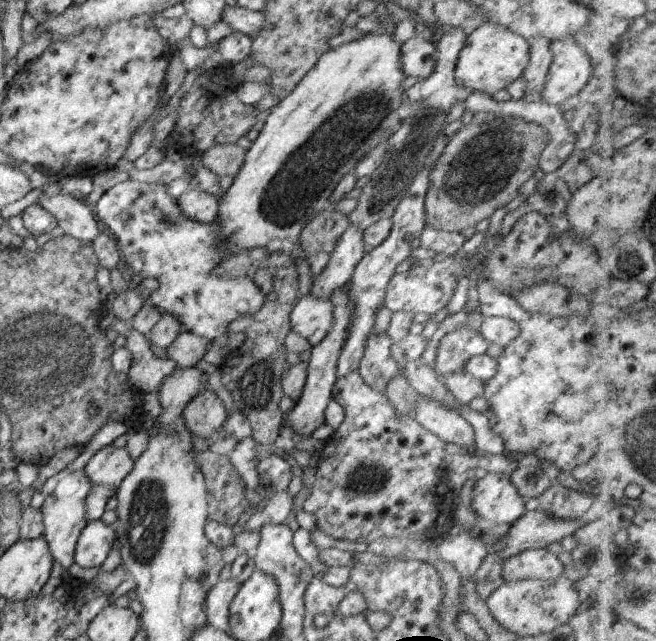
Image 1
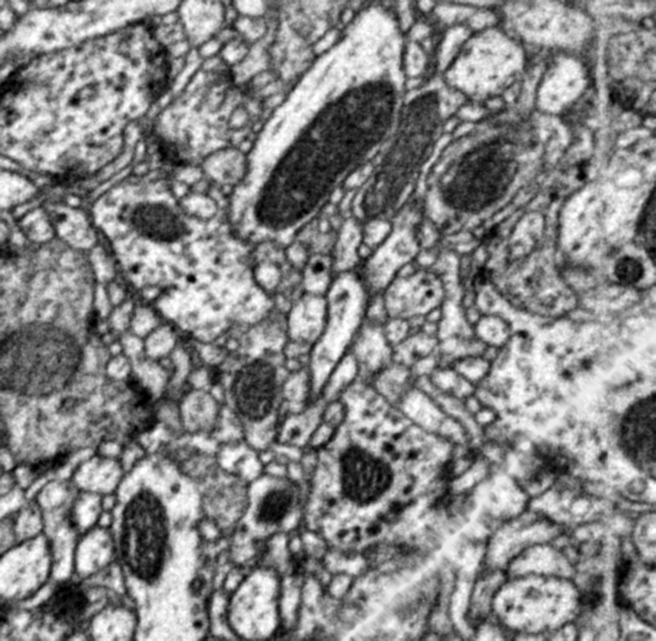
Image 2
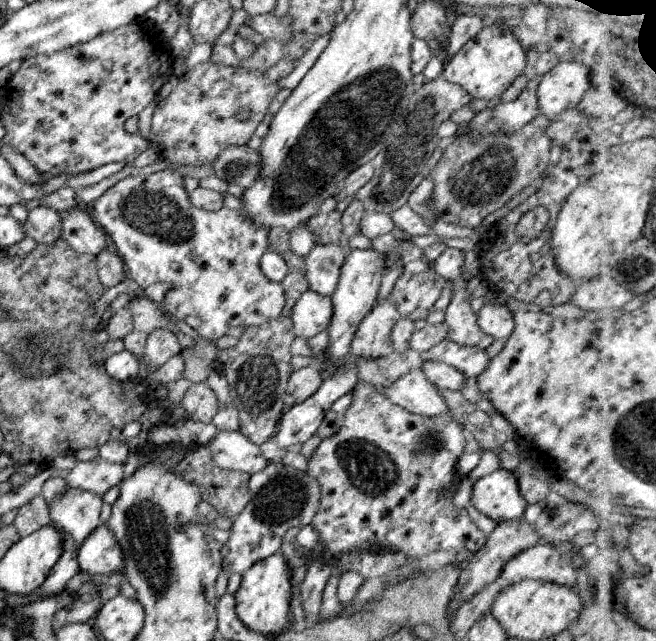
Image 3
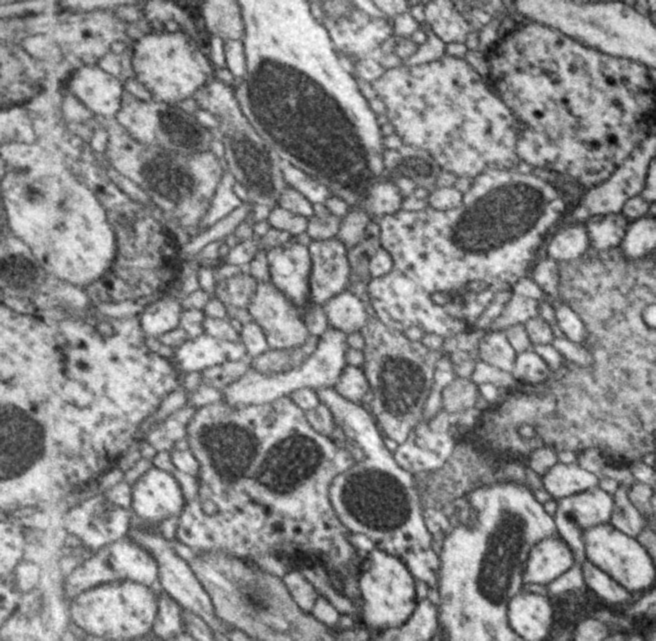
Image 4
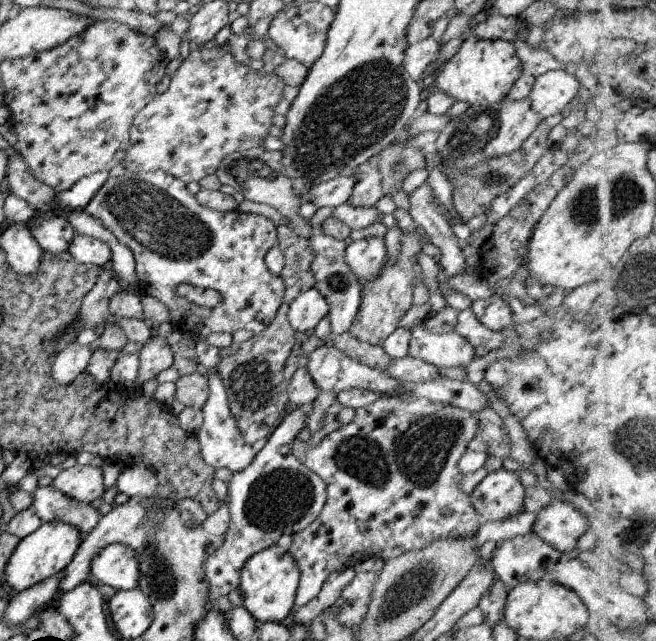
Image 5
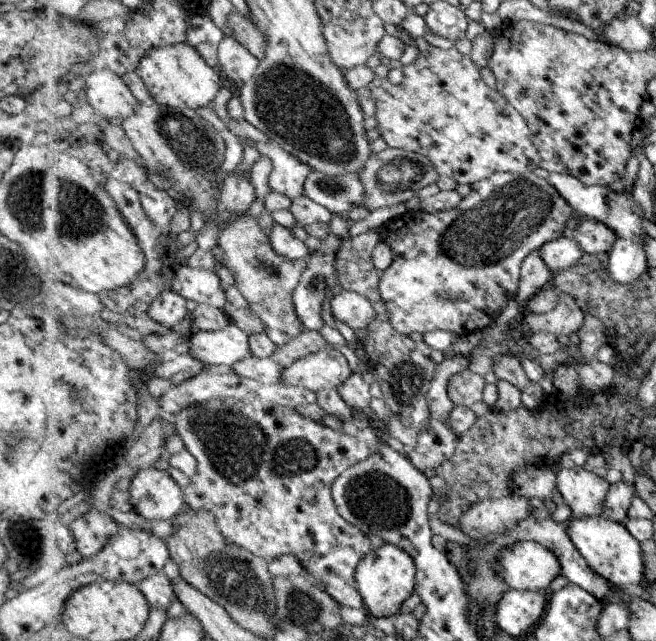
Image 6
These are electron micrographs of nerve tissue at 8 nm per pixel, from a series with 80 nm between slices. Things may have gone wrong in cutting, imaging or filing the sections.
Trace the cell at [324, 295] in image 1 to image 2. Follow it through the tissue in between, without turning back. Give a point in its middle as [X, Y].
[344, 256]

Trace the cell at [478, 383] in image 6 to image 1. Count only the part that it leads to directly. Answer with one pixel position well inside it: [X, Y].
[205, 415]

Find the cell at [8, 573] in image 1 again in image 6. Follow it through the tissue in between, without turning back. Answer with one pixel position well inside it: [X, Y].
[606, 545]

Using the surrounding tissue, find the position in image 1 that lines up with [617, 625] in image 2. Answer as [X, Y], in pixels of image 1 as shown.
[613, 629]

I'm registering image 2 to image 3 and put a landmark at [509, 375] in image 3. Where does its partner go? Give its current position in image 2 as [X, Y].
[505, 379]

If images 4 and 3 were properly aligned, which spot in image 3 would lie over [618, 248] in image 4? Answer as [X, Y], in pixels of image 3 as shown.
[37, 248]

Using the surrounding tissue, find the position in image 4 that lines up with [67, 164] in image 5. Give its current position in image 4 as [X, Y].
[588, 164]

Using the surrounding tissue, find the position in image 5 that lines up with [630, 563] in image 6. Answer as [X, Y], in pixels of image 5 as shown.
[25, 563]

